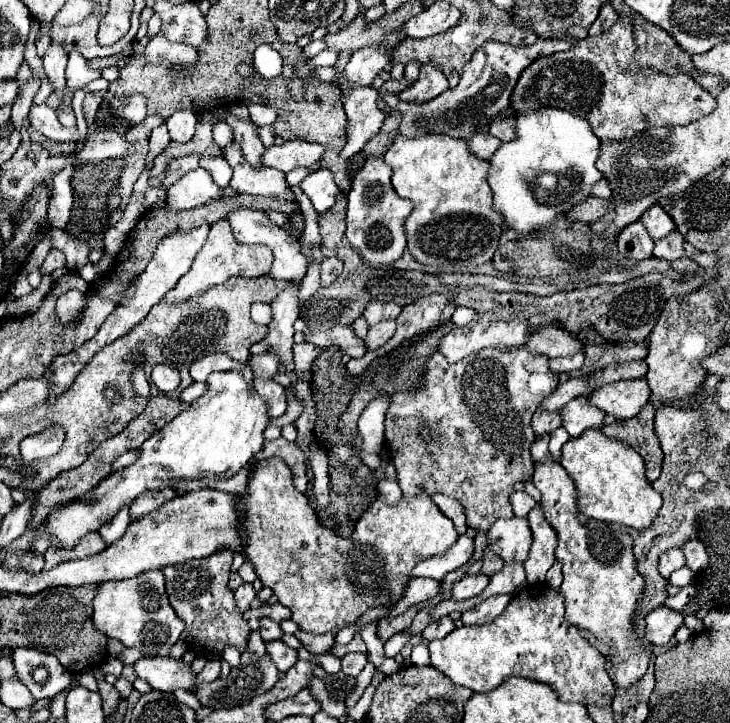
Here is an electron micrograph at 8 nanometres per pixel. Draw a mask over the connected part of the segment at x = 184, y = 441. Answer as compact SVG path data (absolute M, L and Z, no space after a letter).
M214 372L208 378L208 392L168 426L144 440L134 464L108 474L84 498L54 508L32 540L30 552L44 554L52 544L74 548L86 532L98 532L102 524L112 520L124 506L130 506L140 494L172 488L172 480L224 480L234 476L262 450L266 422L266 402L246 384L240 372Z

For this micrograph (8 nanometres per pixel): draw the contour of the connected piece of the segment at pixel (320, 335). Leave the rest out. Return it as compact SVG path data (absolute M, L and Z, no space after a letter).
M334 326L332 330L326 332L314 332L312 336L308 336L308 340L320 348L328 348L328 346L338 346L342 348L350 358L360 358L364 356L366 348L364 342L352 332L350 326Z

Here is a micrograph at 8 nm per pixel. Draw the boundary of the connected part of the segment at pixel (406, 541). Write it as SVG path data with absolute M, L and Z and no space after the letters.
M280 458L252 462L246 494L238 500L242 512L244 556L248 556L256 568L262 584L274 590L282 606L290 608L292 620L300 630L310 634L336 634L344 626L356 624L366 610L394 606L412 578L412 568L432 556L444 554L458 540L452 520L436 508L430 496L416 496L412 500L404 498L398 506L386 506L382 498L376 498L358 520L354 534L350 538L342 538L334 530L319 524L314 508L308 498L294 488L292 472Z

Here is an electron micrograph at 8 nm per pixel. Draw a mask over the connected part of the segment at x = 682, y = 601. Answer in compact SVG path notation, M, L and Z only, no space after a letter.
M682 588L676 596L670 596L664 604L670 604L674 610L682 610L682 608L688 604L688 600L690 600L690 598L688 598L688 592Z

